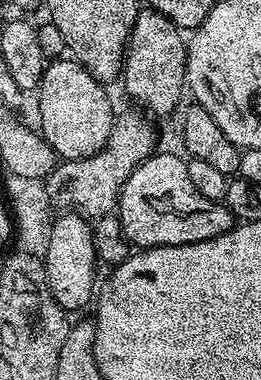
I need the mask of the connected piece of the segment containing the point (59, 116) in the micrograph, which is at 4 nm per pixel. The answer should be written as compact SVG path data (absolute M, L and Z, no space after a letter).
M74 58L52 59L39 83L38 130L60 160L93 157L109 141L117 115L111 112L108 88L88 73Z

